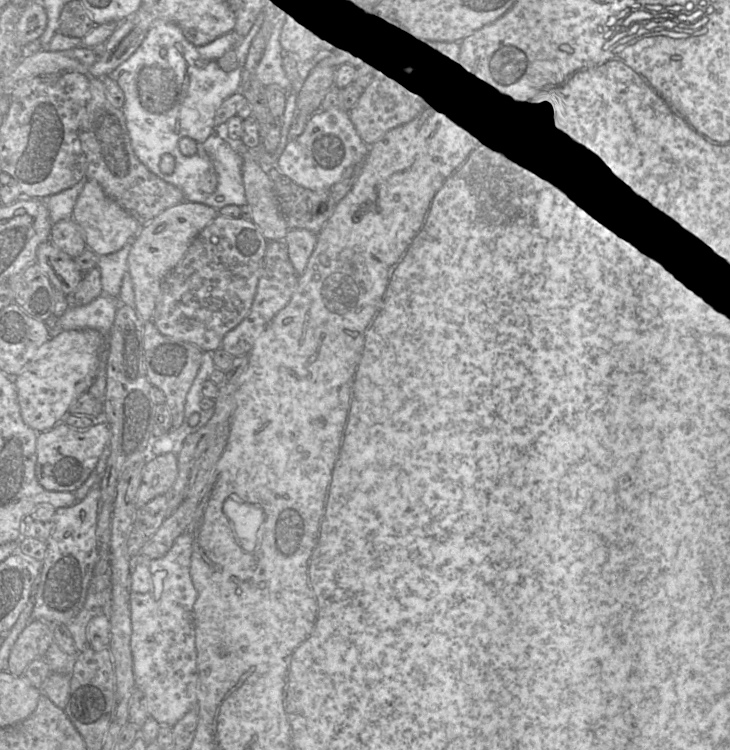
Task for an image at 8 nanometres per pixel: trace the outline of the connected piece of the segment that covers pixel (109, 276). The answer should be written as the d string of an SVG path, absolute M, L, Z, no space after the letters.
M136 236L131 237L117 252L103 255L98 259L98 268L101 272L102 294L119 299L122 280L128 271L128 256Z

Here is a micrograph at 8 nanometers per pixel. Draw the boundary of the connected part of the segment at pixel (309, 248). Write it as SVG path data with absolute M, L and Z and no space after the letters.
M302 228L289 229L284 239L288 249L289 259L301 276L308 264L317 243L318 235Z

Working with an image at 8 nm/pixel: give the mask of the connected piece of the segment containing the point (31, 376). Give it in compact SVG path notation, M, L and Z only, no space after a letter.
M95 329L63 331L42 345L23 370L12 377L23 421L36 432L52 429L65 420L73 402L88 392L99 367L106 339Z

